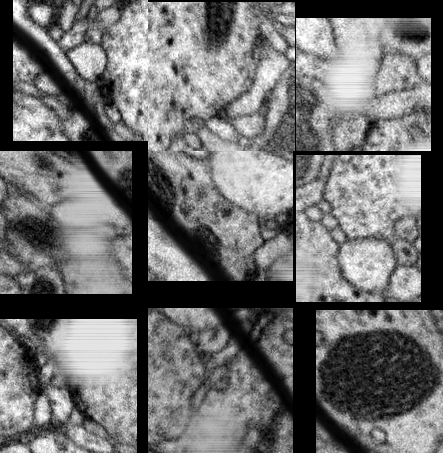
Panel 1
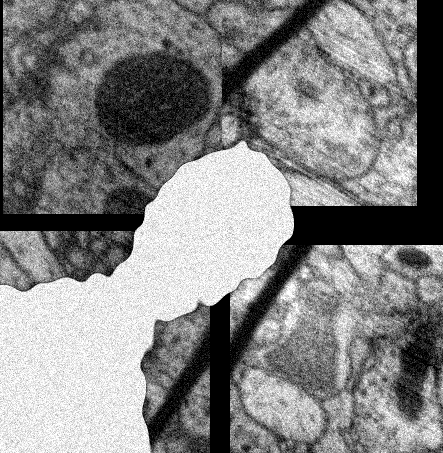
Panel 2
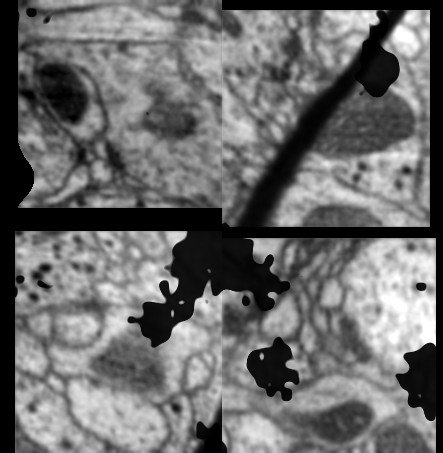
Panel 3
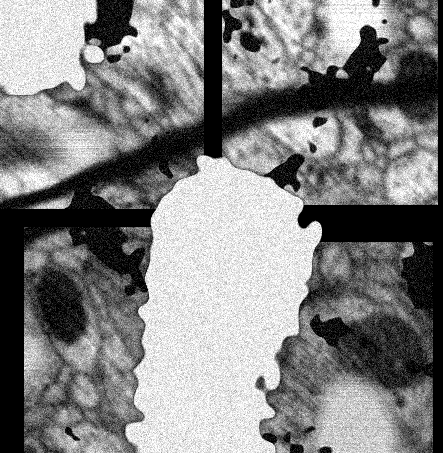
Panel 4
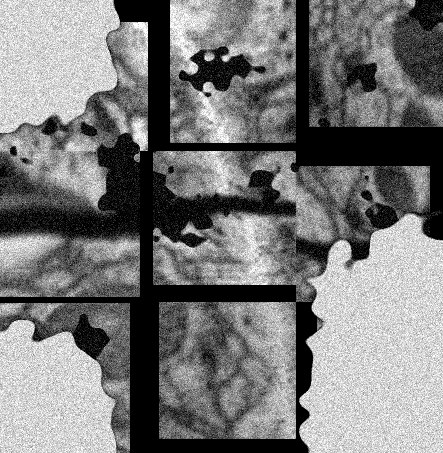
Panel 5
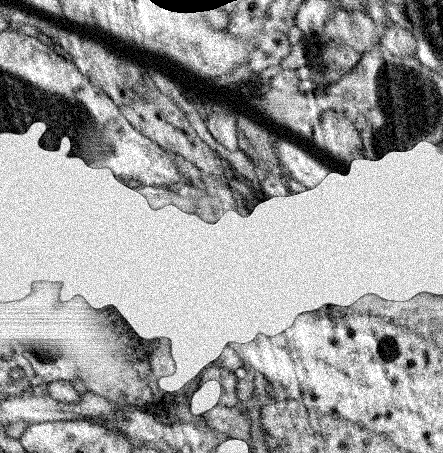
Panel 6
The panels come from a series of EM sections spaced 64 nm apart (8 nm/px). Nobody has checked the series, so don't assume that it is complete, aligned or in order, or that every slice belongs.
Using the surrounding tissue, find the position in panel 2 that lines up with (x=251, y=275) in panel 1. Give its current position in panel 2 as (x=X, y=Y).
(x=46, y=22)

